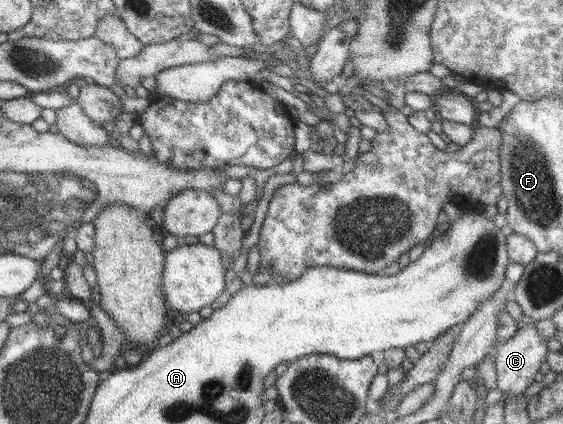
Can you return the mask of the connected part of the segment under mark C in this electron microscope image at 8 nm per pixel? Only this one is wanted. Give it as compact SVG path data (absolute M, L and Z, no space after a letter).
M533 324L518 325L512 336L495 343L493 366L496 376L495 388L498 388L504 399L511 399L524 394L525 389L533 382L535 373L547 354L546 340L539 335Z

